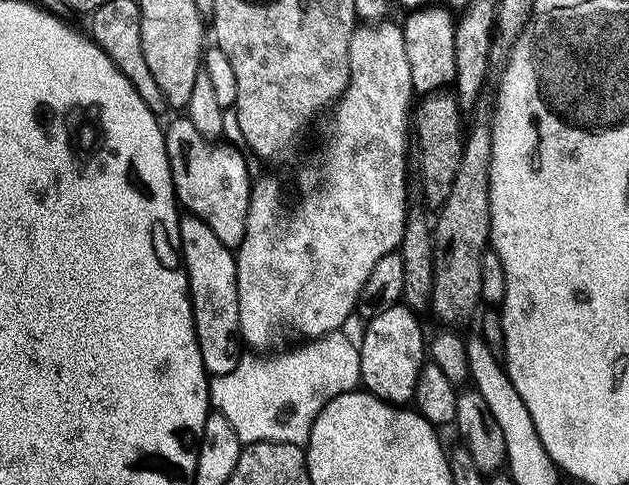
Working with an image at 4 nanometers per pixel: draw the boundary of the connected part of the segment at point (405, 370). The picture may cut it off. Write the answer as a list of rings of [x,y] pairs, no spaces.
[[[408,305],[389,306],[383,312],[379,312],[374,318],[368,319],[364,323],[365,335],[359,338],[361,386],[379,400],[394,404],[408,403],[414,397],[421,367],[427,362],[427,334],[421,331],[420,320],[405,306]]]

